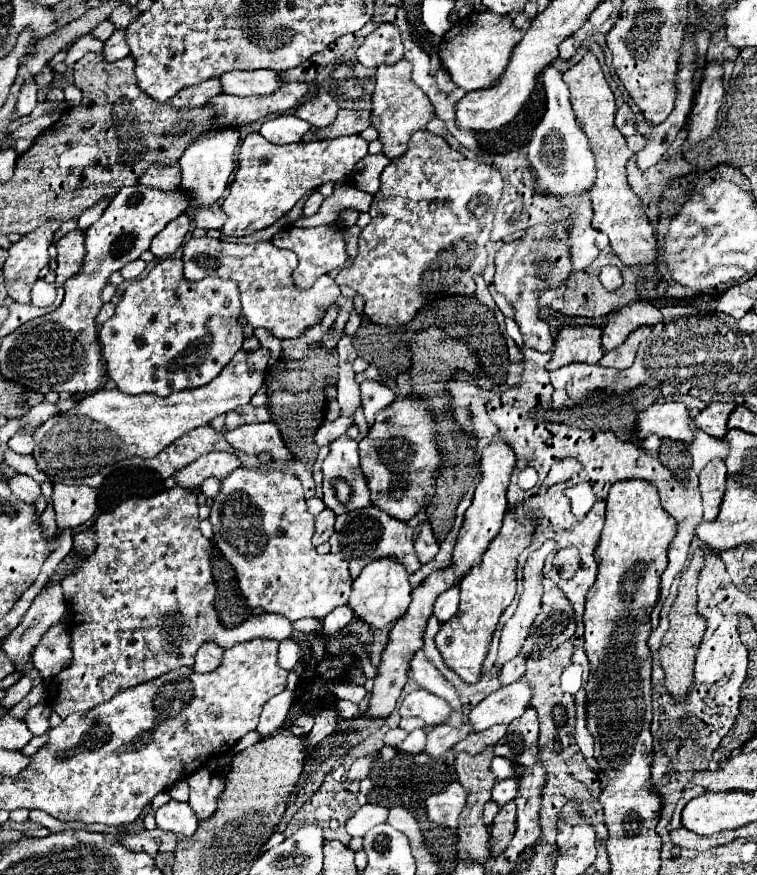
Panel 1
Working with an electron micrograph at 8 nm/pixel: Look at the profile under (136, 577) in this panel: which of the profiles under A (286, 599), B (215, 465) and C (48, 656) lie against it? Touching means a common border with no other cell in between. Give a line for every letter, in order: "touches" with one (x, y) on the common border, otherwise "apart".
A: touches (281, 615)
B: touches (184, 487)
C: touches (70, 648)

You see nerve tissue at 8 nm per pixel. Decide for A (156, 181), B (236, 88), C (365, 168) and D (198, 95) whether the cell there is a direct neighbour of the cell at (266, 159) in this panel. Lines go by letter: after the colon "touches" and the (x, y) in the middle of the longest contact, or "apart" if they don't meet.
A: apart
B: apart
C: touches (354, 165)
D: apart

